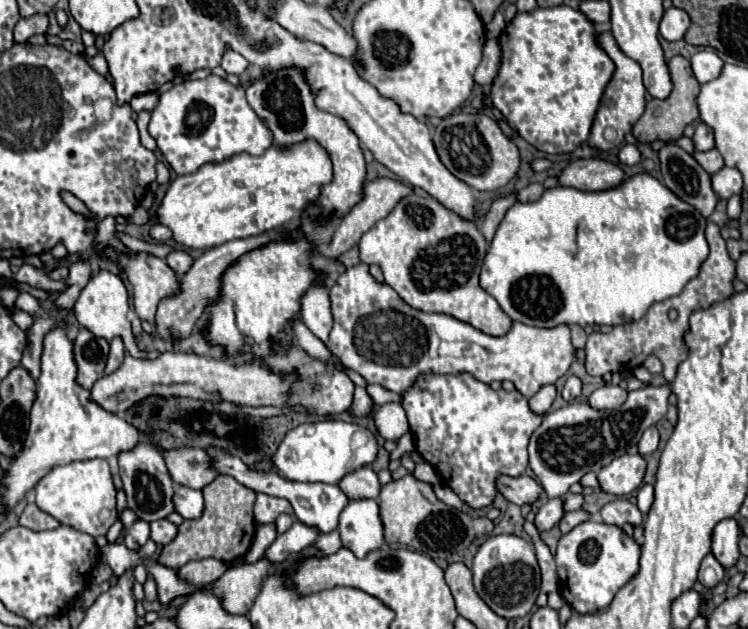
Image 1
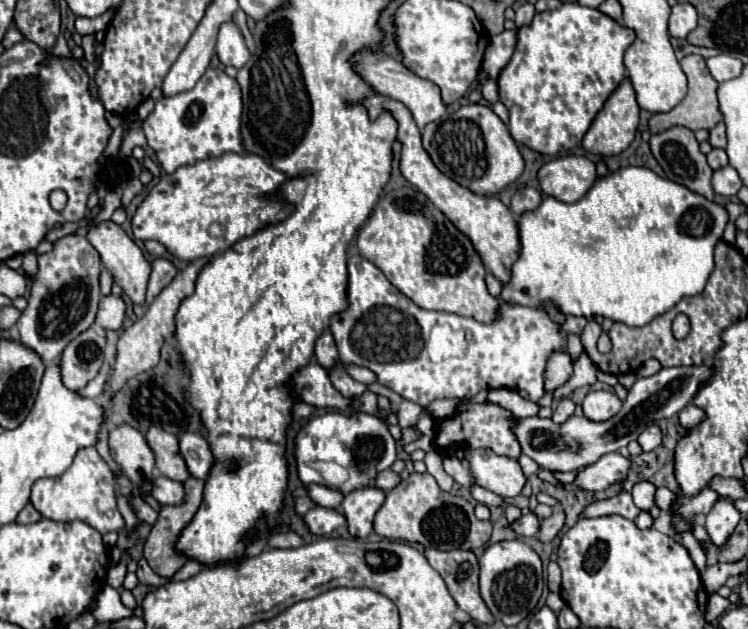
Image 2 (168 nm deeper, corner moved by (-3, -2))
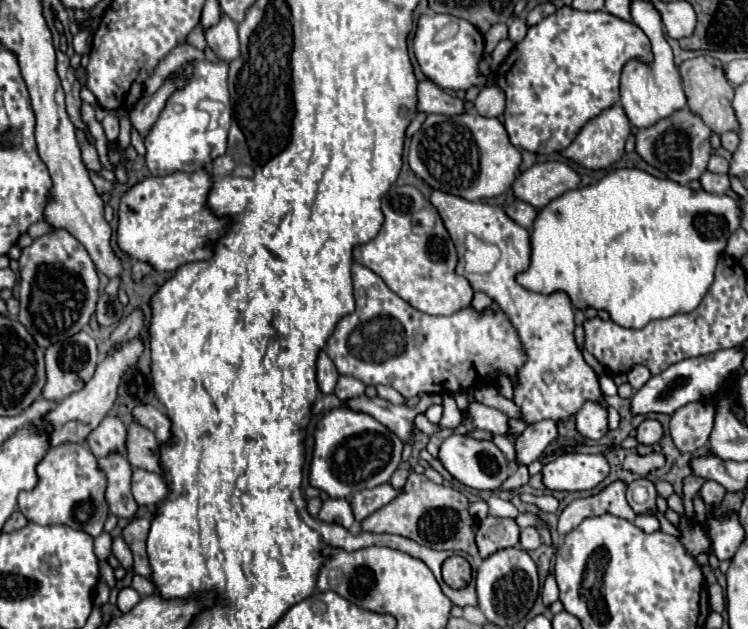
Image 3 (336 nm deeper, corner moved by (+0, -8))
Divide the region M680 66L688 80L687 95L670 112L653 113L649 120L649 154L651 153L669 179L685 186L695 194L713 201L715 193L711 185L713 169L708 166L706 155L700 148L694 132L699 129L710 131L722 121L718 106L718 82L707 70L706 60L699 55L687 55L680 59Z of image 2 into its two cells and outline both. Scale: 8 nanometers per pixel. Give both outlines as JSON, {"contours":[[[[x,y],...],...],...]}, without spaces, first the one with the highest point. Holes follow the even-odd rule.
{"contours":[[[[687,55],[680,59],[680,66],[688,80],[687,95],[683,100],[673,107],[670,112],[653,113],[649,120],[649,134],[660,133],[661,131],[679,126],[692,130],[693,133],[699,129],[710,131],[716,124],[722,121],[718,106],[717,87],[718,82],[707,70],[706,60],[699,55]]],[[[674,126],[674,128],[660,133],[649,134],[648,139],[649,154],[651,153],[657,159],[666,179],[680,184],[680,186],[685,186],[691,192],[713,201],[716,195],[711,185],[714,170],[708,166],[706,155],[701,152],[699,144],[692,130],[679,126]]]]}

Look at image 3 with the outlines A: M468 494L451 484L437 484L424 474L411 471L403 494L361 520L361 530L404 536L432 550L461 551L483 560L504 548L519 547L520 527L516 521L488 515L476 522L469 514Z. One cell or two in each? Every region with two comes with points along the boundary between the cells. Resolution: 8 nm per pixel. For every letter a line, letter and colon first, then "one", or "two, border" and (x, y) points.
A: two, border (478, 522), (474, 534), (478, 556)

